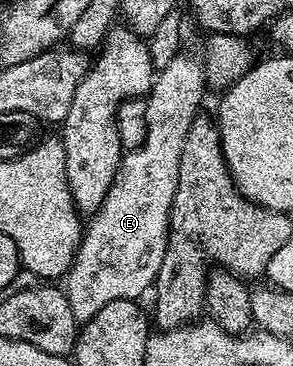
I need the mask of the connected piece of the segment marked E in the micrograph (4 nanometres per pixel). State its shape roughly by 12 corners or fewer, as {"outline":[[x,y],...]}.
{"outline":[[204,66],[155,74],[62,285],[77,323],[153,288]]}

